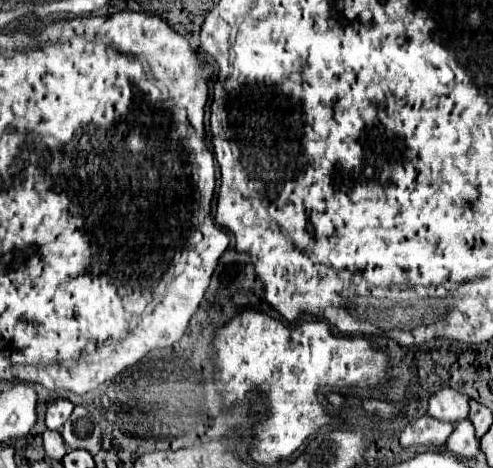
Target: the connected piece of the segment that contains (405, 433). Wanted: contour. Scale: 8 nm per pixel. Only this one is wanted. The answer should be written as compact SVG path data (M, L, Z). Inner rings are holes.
M424 414L414 418L400 434L400 446L418 446L418 444L434 444L442 446L452 434L454 424L446 424L442 420L434 420Z

